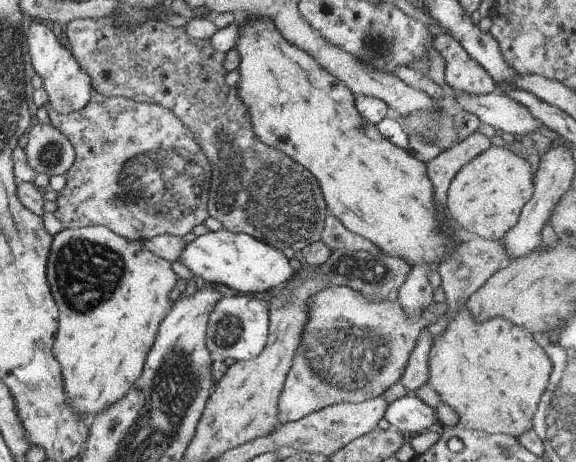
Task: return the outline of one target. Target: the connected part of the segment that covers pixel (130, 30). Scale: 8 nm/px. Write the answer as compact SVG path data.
M90 16L81 19L77 18L69 21L69 23L66 23L61 28L65 47L71 52L73 59L77 61L77 65L91 77L91 87L95 93L102 95L103 97L124 97L125 99L148 103L149 105L159 105L159 107L163 107L163 109L167 108L173 113L173 117L177 117L177 119L193 133L195 143L199 145L201 151L203 151L203 155L209 160L211 167L215 169L207 188L207 213L212 218L217 219L217 221L221 223L223 229L233 233L251 235L251 237L280 250L287 259L292 258L295 251L299 248L320 241L320 233L324 227L323 223L324 218L327 216L327 209L324 205L324 199L317 180L309 171L307 171L307 169L301 167L299 163L289 161L285 155L281 155L281 151L267 147L267 145L261 143L261 141L255 137L255 133L253 133L253 129L251 129L249 113L247 113L245 105L241 103L241 99L239 99L237 95L236 87L226 85L223 80L226 74L225 69L223 69L224 54L215 51L215 49L211 47L209 39L193 39L185 34L184 27L171 27L165 24L165 22L161 23L161 21L146 20L143 21L143 23L139 23L137 27L119 27L119 29L117 29L117 27L113 25L113 17L99 18Z

